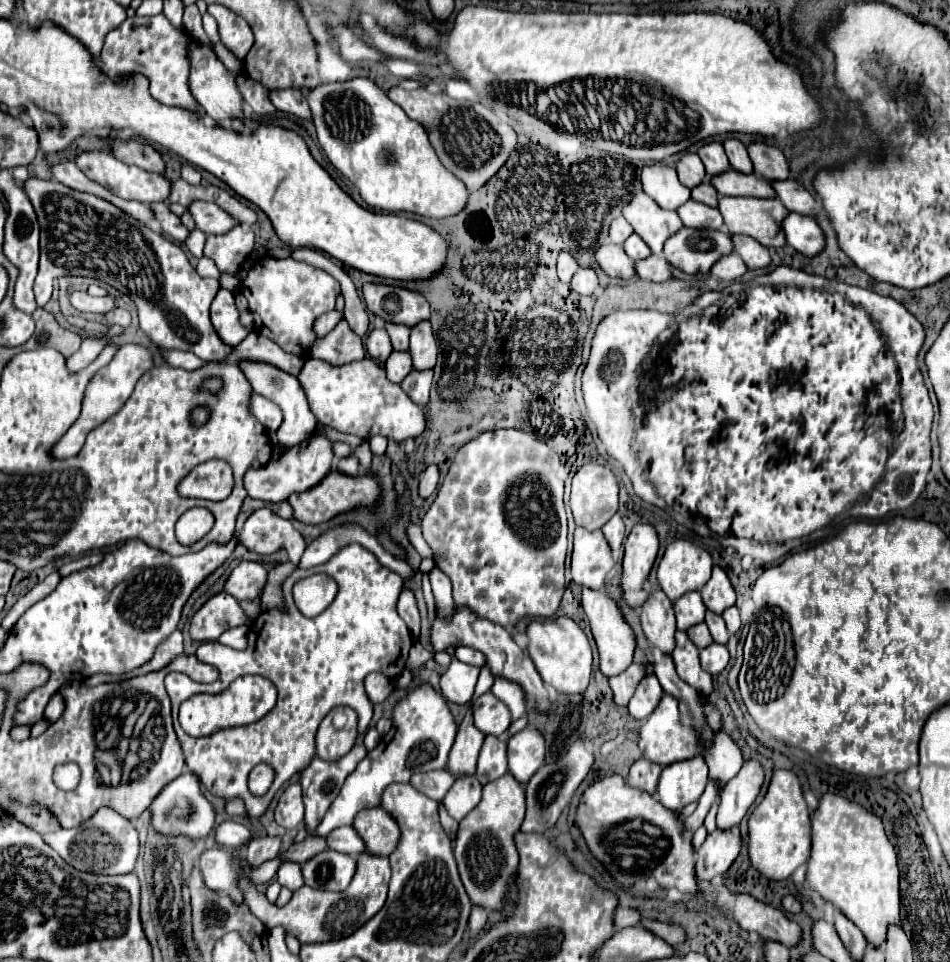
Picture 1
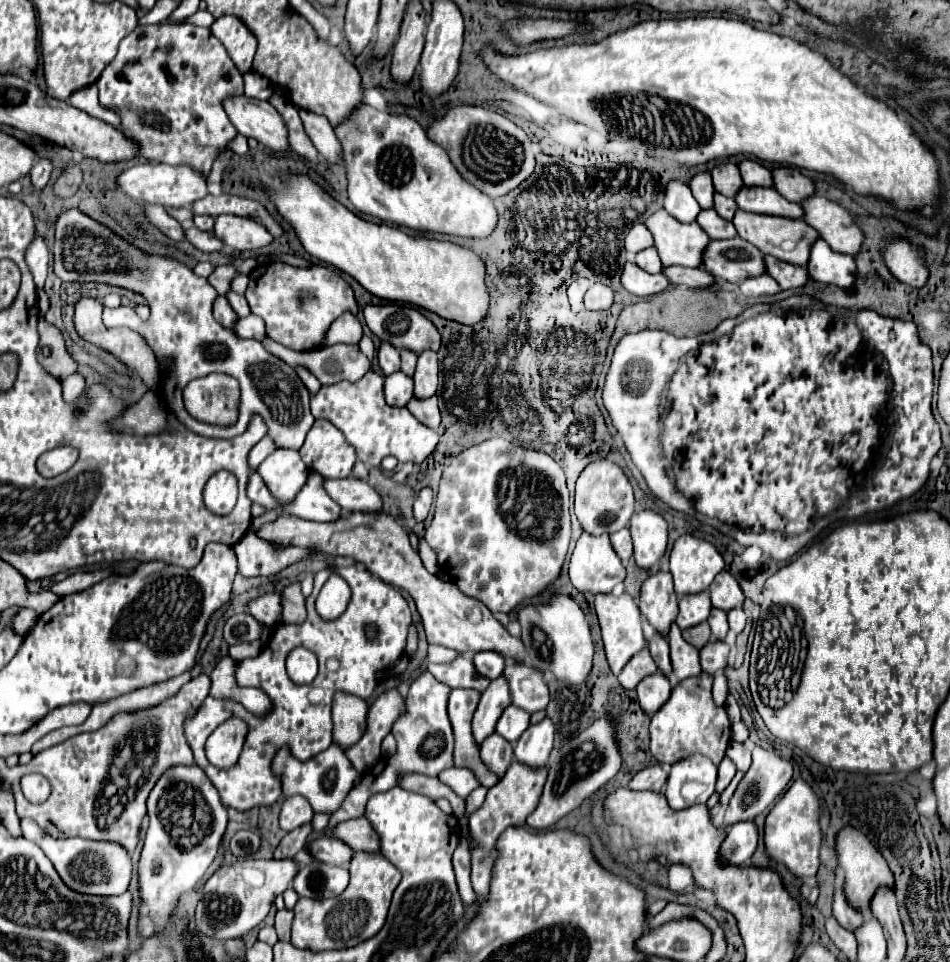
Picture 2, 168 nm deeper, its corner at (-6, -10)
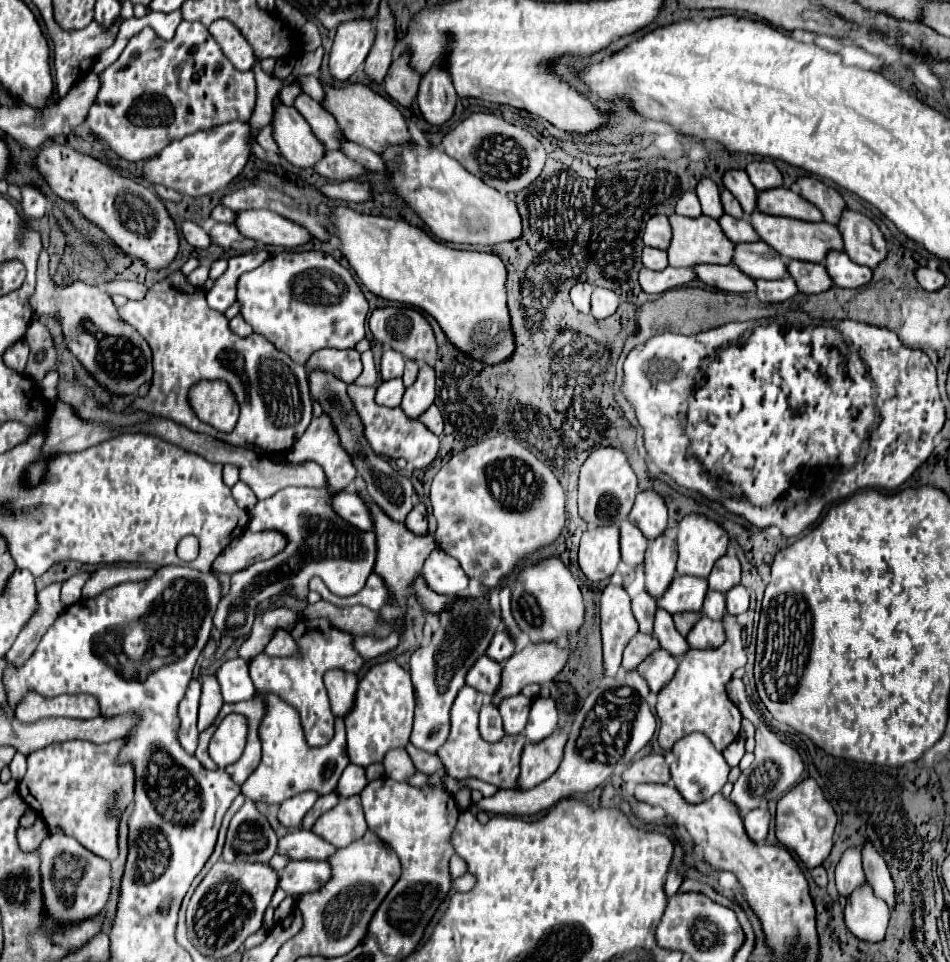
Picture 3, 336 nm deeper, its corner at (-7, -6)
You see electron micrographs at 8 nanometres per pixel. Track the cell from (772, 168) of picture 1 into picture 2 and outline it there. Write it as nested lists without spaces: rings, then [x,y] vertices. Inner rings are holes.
[[[774,168],[774,188],[790,202],[802,202],[814,192],[814,182],[796,168]]]

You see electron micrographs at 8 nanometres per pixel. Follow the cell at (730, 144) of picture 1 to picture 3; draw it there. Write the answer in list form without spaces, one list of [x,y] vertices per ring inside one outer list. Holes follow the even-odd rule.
[[[751,162],[747,166],[747,176],[759,192],[769,188],[779,188],[783,184],[783,176],[773,162]]]

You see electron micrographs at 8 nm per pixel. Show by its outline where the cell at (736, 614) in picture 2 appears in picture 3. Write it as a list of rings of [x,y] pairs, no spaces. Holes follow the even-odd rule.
[[[737,584],[735,588],[727,590],[725,600],[727,600],[727,612],[733,614],[733,616],[743,614],[749,608],[749,592],[743,584]]]

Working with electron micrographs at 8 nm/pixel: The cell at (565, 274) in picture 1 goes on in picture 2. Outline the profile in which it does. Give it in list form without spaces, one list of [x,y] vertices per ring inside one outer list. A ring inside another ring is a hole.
[[[578,277],[573,280],[567,288],[569,303],[572,307],[582,310],[583,299],[589,288],[589,280],[584,277]]]

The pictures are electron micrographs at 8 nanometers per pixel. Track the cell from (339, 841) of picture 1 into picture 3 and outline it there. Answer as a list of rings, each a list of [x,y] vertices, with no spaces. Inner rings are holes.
[[[309,830],[289,832],[279,840],[277,854],[287,856],[291,860],[327,860],[335,848],[327,844],[323,838],[313,836]]]

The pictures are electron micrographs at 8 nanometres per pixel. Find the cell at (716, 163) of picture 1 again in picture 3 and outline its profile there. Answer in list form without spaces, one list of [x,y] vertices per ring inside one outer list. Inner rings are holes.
[[[731,170],[723,178],[725,188],[739,200],[739,204],[745,210],[745,218],[751,220],[751,214],[757,210],[757,190],[741,170]]]

